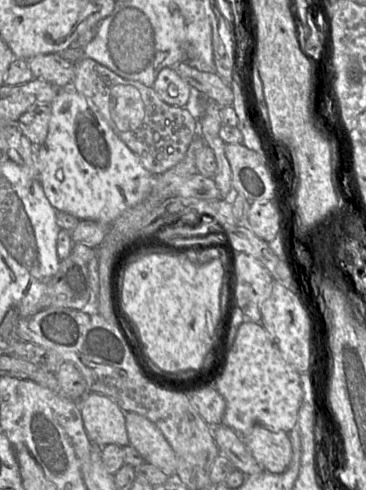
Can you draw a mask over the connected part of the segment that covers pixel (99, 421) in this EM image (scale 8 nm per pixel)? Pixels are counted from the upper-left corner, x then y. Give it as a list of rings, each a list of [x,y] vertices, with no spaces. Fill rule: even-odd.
[[[88,392],[77,403],[85,431],[93,444],[98,447],[108,444],[124,447],[130,444],[125,413],[110,398]]]

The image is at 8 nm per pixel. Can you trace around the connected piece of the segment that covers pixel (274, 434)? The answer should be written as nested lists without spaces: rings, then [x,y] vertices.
[[[254,426],[249,432],[240,435],[263,470],[281,474],[290,466],[292,446],[287,432]]]

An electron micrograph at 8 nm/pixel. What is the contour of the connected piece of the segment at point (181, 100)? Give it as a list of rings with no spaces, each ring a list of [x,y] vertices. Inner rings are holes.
[[[174,67],[163,68],[152,88],[162,101],[171,106],[185,107],[192,94],[192,87],[180,77]]]

